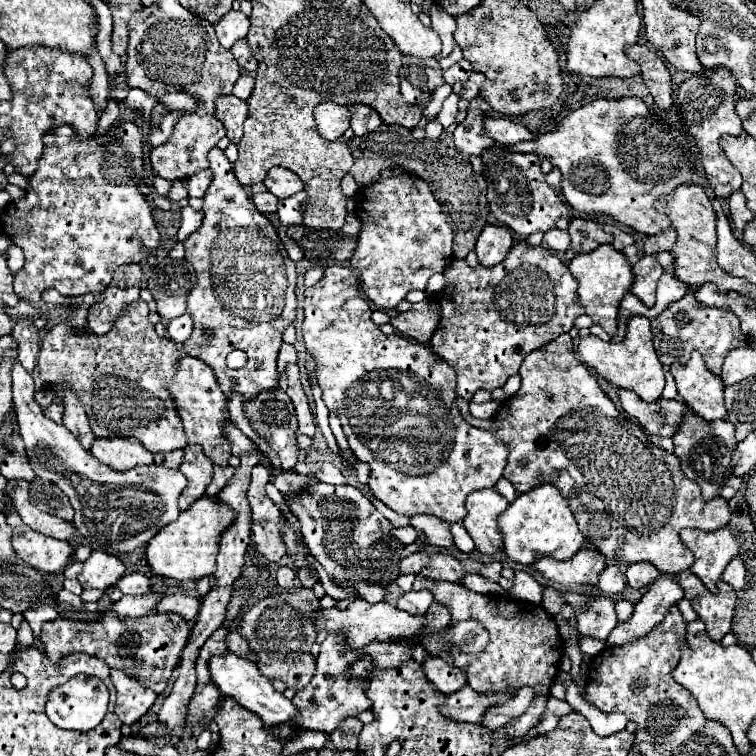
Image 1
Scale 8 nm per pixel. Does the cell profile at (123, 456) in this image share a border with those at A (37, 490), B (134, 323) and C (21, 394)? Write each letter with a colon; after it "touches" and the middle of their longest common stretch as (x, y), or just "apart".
A: apart
B: touches (132, 438)
C: touches (116, 469)

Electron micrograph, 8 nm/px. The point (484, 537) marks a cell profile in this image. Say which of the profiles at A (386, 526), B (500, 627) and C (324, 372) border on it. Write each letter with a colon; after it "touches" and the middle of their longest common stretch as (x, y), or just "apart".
A: apart
B: apart
C: touches (468, 495)

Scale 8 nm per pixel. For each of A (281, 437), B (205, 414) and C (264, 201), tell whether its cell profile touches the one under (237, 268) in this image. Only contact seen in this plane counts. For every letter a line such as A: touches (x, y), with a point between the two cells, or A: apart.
A: touches (262, 391)
B: touches (211, 369)
C: touches (257, 208)

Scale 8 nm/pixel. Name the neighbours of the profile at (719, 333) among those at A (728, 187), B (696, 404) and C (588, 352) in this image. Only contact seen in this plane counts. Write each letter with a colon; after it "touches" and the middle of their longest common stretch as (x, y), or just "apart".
A: apart
B: touches (703, 361)
C: touches (653, 344)

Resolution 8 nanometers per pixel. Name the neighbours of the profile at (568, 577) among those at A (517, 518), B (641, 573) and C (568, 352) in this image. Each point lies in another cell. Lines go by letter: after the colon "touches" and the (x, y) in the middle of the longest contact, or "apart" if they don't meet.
A: touches (557, 559)
B: apart
C: touches (602, 553)

